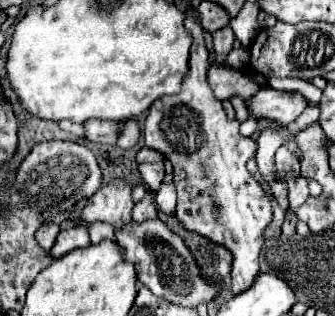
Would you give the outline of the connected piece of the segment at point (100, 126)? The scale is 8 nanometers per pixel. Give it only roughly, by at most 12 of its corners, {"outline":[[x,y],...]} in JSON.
{"outline":[[88,120],[86,138],[116,146],[124,122]]}

